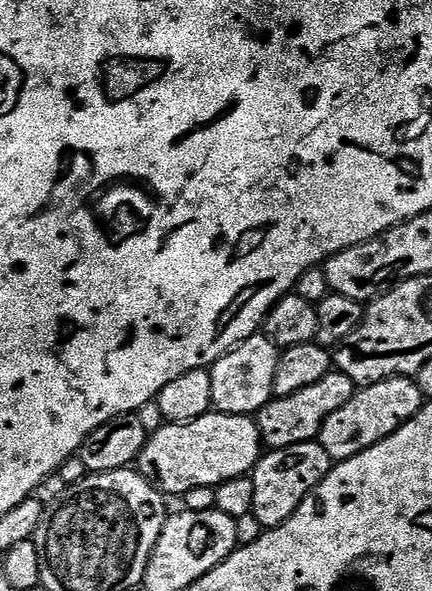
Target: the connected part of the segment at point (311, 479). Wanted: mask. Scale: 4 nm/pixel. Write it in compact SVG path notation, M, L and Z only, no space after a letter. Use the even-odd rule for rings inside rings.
M318 439L297 442L297 446L272 448L264 451L250 473L253 482L253 506L251 513L265 530L286 522L301 506L308 494L315 491L331 472L333 461L319 445Z

